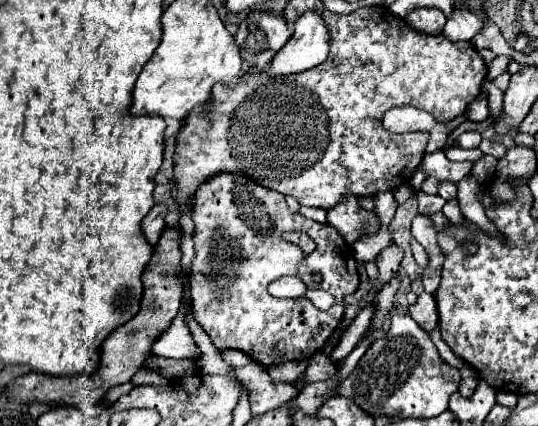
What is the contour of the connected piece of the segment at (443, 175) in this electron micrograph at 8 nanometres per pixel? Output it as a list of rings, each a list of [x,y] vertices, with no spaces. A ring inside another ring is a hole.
[[[443,150],[435,154],[425,154],[423,164],[419,166],[419,170],[427,175],[425,182],[421,184],[421,190],[435,196],[441,181],[457,183],[467,175],[469,168],[473,168],[471,162],[451,162],[445,158]]]

